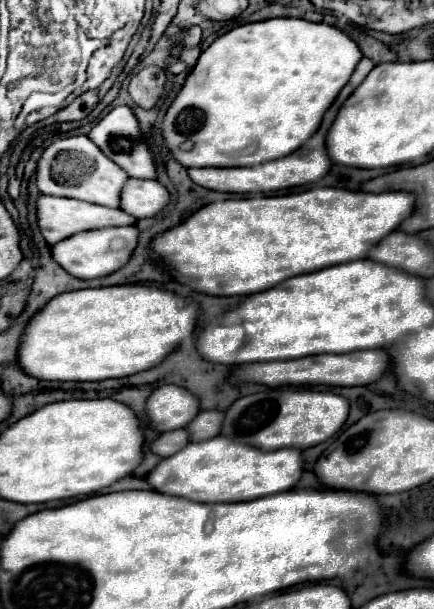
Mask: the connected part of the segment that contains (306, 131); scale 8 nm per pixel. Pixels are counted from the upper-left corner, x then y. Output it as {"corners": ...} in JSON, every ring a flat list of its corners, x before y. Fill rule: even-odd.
{"corners":[[270,18,270,20,262,20,262,22,250,22,250,24,236,26,234,30,230,30,230,32,222,34,220,38,216,38,214,44,210,44,200,54,200,58,198,58,196,66,192,68,192,72,188,74,182,90,176,94,174,102,170,104,170,108,164,114,162,138,166,142,166,146,168,146,168,150,172,152,172,156,186,168,252,166,252,164,262,164,266,160,276,160,280,156,286,156,286,154,294,152,296,148,300,148,316,132,316,128,320,126,322,114,328,110,332,100,338,96,342,86,348,82,348,78,354,72,354,68,360,62,360,58,362,58,362,52,356,46,356,42,350,40,342,30,338,30,334,26,328,26,328,24,316,24,316,22,308,22,308,20,300,20,300,18],[184,142,192,142,192,146,182,150,180,144,184,144]]}

